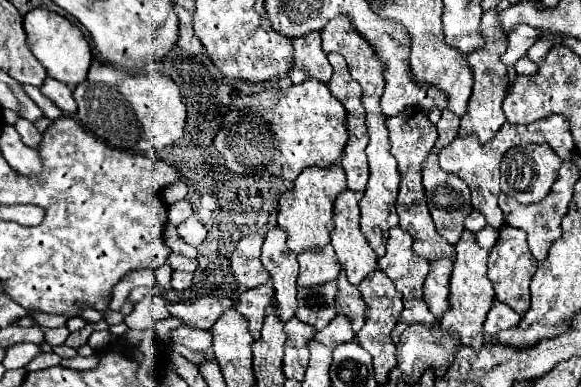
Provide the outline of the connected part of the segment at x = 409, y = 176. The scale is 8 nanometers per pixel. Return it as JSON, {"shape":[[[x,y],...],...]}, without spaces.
{"shape":[[[409,108],[409,110],[403,110],[403,112],[387,118],[387,128],[389,128],[391,154],[395,156],[395,160],[399,164],[399,174],[401,174],[401,186],[399,186],[399,196],[397,196],[399,226],[413,236],[413,240],[415,240],[413,250],[417,256],[423,256],[427,260],[451,258],[455,254],[455,250],[449,242],[445,242],[437,234],[435,224],[431,220],[431,214],[427,210],[423,184],[421,184],[421,164],[437,140],[437,128],[435,128],[435,124],[429,122],[427,112],[421,108]]]}

